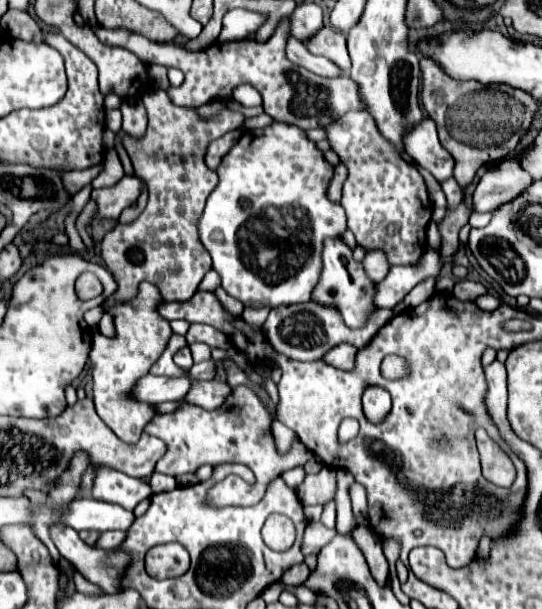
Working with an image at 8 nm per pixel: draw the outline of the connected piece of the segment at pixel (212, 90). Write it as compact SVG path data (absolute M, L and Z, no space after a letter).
M283 18L275 34L263 44L249 40L217 42L199 52L187 52L179 44L157 44L141 34L123 28L107 30L97 26L95 34L107 46L121 46L125 50L131 50L145 64L163 64L183 70L185 82L181 84L181 98L171 98L177 106L199 108L209 100L231 96L231 90L239 84L251 84L263 96L265 114L269 114L273 120L289 122L303 130L327 126L335 122L335 118L341 118L351 110L365 110L363 102L359 102L359 88L355 86L355 82L351 82L349 76L343 74L343 78L323 78L311 74L309 70L303 70L301 66L295 66L285 58L283 44L289 34L287 24L287 18Z

